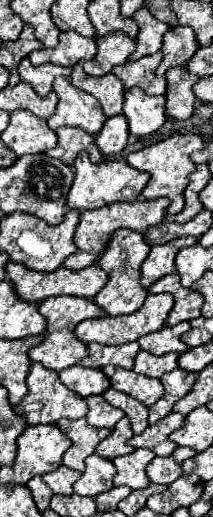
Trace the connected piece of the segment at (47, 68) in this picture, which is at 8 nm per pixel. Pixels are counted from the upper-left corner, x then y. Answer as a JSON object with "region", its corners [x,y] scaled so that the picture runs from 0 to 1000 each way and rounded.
{"region":[[[108,112],[89,124],[89,147],[108,159],[146,162],[183,186],[221,186],[249,170],[249,155],[268,147],[333,147],[324,128],[268,128],[268,124],[192,124],[155,128],[136,112]]]}

